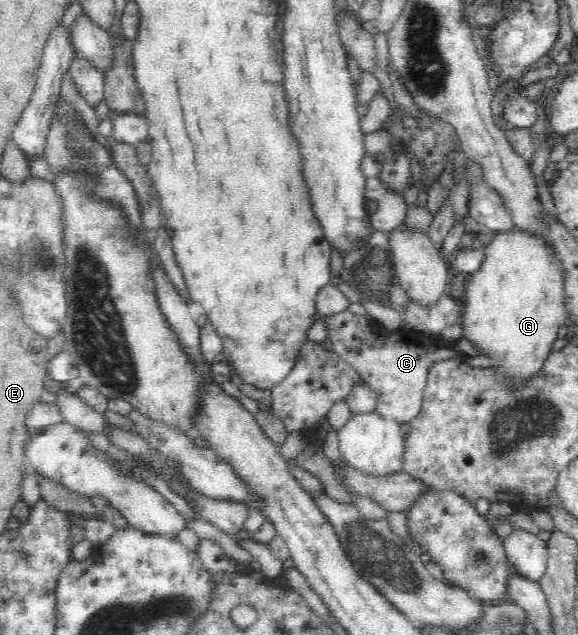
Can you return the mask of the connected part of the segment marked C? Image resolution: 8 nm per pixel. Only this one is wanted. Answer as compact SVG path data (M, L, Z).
M350 311L322 317L322 320L327 326L332 351L354 367L362 380L376 391L378 402L375 411L399 423L409 423L420 414L432 365L463 354L438 336L416 336L412 332L398 330L392 331L392 335L386 338L386 330L374 332L374 321L369 322L369 318Z

